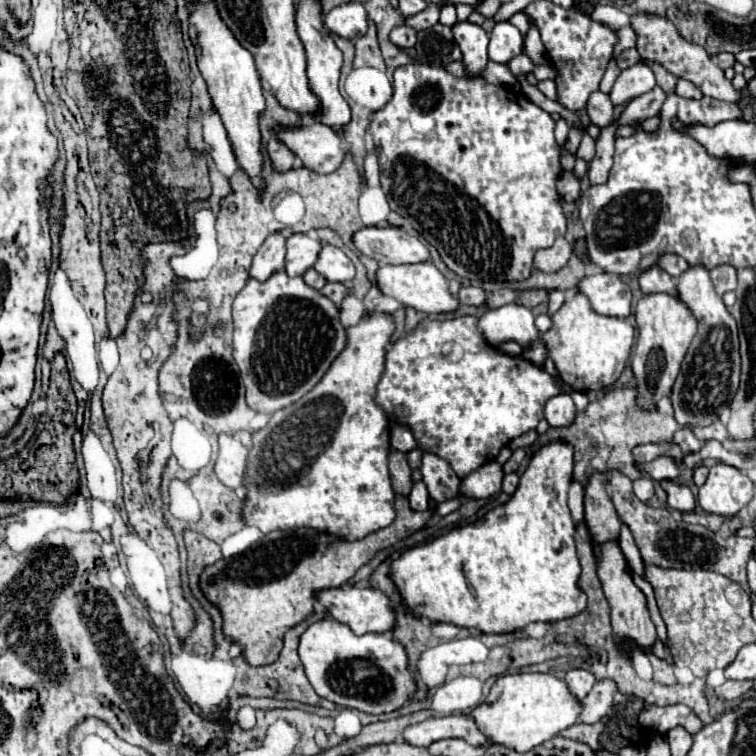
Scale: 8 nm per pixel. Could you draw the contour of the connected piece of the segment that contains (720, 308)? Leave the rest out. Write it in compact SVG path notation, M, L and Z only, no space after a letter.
M698 265L690 267L680 279L676 279L680 299L688 303L692 315L698 321L698 333L682 361L680 375L672 389L674 417L682 427L706 427L718 419L718 413L724 405L730 405L738 381L740 381L740 355L738 355L738 329L736 321L728 313L724 301L716 295L708 271Z

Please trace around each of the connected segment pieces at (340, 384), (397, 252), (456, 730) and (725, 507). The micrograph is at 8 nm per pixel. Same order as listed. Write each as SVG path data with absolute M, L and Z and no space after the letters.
M370 313L362 317L356 327L346 331L346 347L334 359L320 383L300 401L272 413L268 425L252 435L252 447L248 449L244 473L246 499L240 507L246 525L254 525L262 533L272 533L278 529L294 531L306 527L334 535L338 539L356 541L364 539L372 531L388 527L394 521L396 493L388 475L390 421L382 407L374 401L392 333L394 321L390 315Z
M364 227L352 235L356 249L380 265L386 263L422 263L428 259L424 243L398 227Z
M450 715L450 717L430 717L422 723L410 725L404 729L402 739L414 747L428 747L440 739L464 739L478 747L478 729L474 719L468 715Z
M718 463L710 469L706 483L698 489L698 505L712 515L734 517L754 495L754 483L738 469Z

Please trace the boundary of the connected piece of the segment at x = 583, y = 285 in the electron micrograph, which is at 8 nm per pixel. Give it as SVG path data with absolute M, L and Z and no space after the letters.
M598 273L582 277L576 287L582 295L588 297L596 313L620 319L626 319L630 315L632 293L630 287L622 281L622 277L612 273Z

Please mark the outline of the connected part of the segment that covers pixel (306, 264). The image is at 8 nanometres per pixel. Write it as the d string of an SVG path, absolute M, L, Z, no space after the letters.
M294 233L292 237L288 237L284 271L290 277L304 275L304 271L308 271L316 263L320 247L322 247L322 243L318 239L312 239L306 233Z

